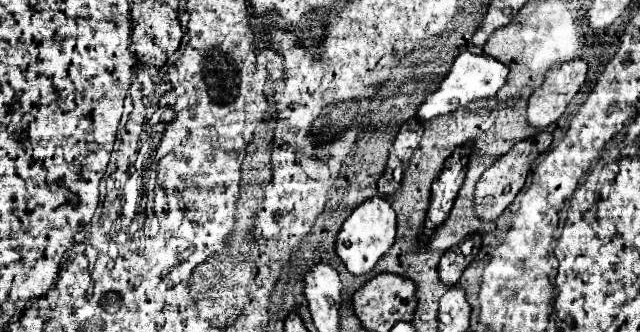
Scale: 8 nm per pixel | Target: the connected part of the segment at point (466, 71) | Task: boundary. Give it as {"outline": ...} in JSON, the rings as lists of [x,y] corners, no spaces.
{"outline":[[[460,52],[448,74],[444,76],[444,80],[436,86],[436,90],[432,94],[426,96],[426,100],[420,104],[416,118],[426,122],[430,118],[436,118],[440,114],[448,114],[460,106],[466,106],[468,102],[476,100],[476,98],[488,98],[494,96],[504,84],[506,84],[506,76],[508,76],[508,66],[504,66],[502,62],[494,62],[494,58],[488,58],[484,54],[470,54],[470,52]]]}

